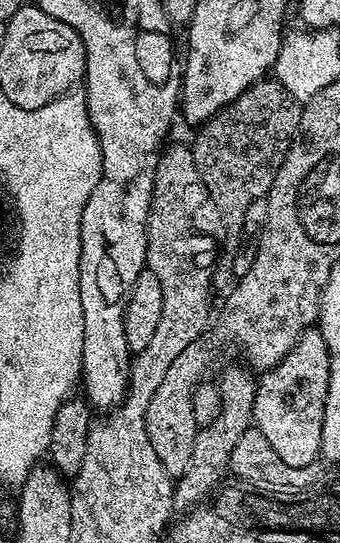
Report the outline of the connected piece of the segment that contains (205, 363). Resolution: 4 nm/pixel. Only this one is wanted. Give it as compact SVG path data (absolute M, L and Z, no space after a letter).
M202 340L192 342L184 354L179 354L173 360L148 406L148 438L152 442L152 450L156 450L156 458L164 462L164 470L168 470L172 478L180 477L184 470L188 470L188 458L192 458L194 439L200 427L194 417L192 393L197 385L203 383L205 376L202 375L210 368L210 352L203 346Z

